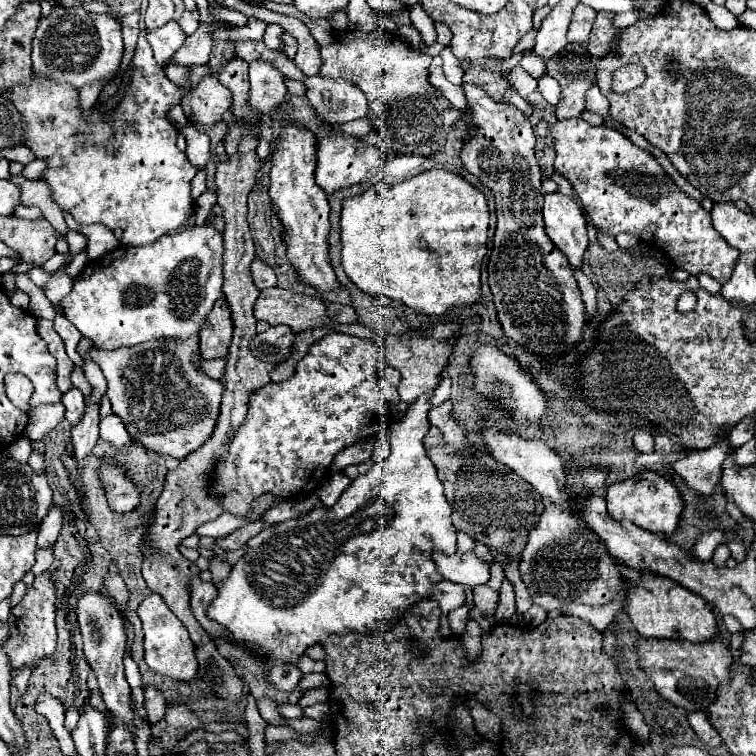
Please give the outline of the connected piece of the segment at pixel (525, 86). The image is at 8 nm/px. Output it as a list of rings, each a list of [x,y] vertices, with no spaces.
[[[520,65],[513,68],[509,78],[511,78],[511,84],[515,86],[515,90],[523,98],[527,98],[538,89],[537,81],[529,78],[529,74]]]

